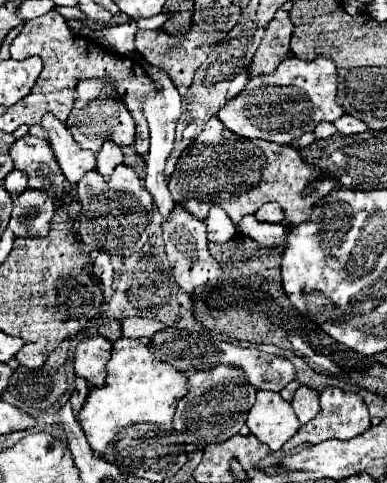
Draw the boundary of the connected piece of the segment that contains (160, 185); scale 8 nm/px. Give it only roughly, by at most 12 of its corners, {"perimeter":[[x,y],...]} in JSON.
{"perimeter":[[150,66],[156,98],[142,104],[150,126],[146,190],[164,218],[174,212],[164,162],[182,114],[176,86]]}

